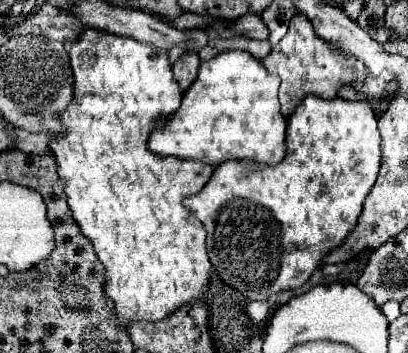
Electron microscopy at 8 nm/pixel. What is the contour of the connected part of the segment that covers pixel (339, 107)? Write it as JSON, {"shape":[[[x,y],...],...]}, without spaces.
{"shape":[[[306,95],[306,99],[288,117],[286,129],[288,153],[278,165],[260,165],[256,161],[224,161],[212,173],[212,179],[200,193],[188,199],[190,211],[206,229],[208,257],[232,289],[250,301],[266,301],[270,295],[302,287],[322,257],[338,247],[356,225],[362,203],[376,183],[380,165],[380,133],[376,115],[366,101],[322,99]]]}

